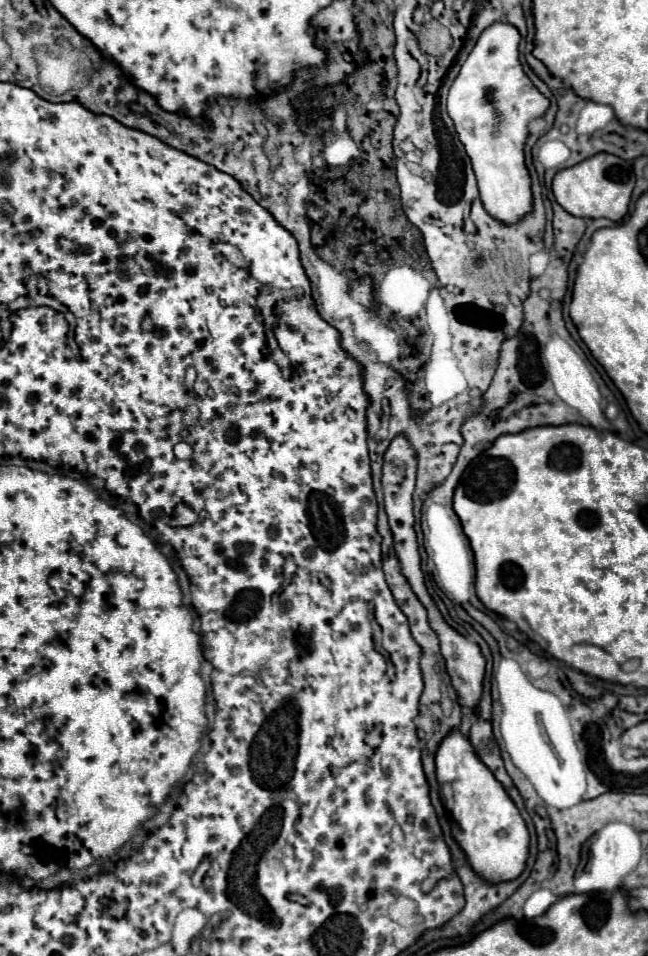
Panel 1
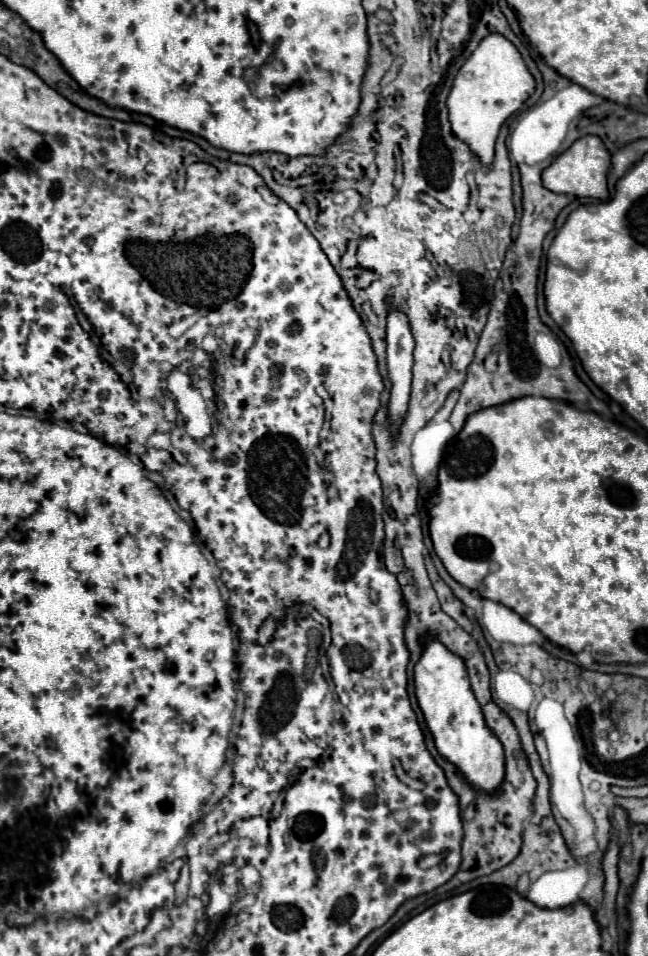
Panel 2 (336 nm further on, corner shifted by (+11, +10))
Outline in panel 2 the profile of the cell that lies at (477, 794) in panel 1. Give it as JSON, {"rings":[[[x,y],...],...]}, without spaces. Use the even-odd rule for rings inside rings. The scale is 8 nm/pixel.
{"rings":[[[421,637],[421,647],[421,659],[415,665],[415,695],[433,733],[435,747],[447,761],[457,765],[457,769],[475,789],[497,793],[497,787],[505,775],[503,745],[491,733],[491,729],[487,729],[463,659],[451,653],[437,637]]]}

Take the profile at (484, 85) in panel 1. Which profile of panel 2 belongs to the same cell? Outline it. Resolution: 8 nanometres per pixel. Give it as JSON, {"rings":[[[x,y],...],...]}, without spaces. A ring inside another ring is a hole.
{"rings":[[[499,33],[487,35],[459,69],[453,81],[451,95],[447,99],[449,121],[455,135],[471,147],[471,151],[481,159],[483,165],[489,165],[495,155],[493,147],[503,121],[513,115],[533,95],[533,91],[533,75],[529,73],[515,45]]]}

